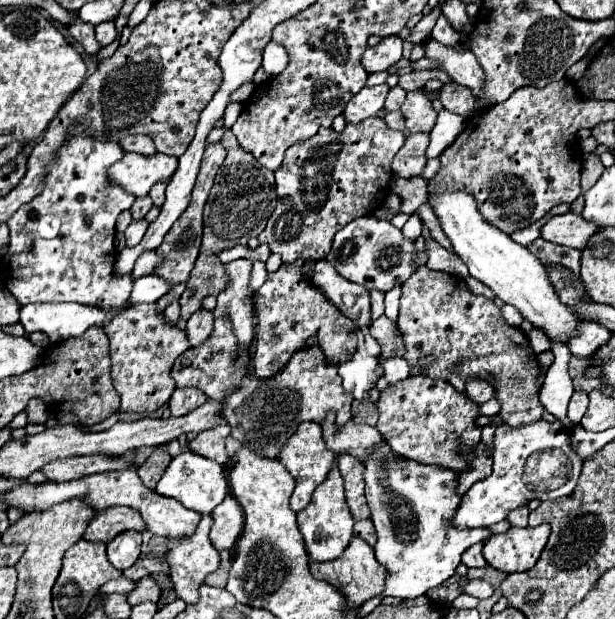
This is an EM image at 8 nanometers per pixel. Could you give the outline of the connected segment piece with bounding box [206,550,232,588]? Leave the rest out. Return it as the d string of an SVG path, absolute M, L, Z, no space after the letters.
M222 550L222 552L220 552L220 558L222 558L222 562L220 562L218 570L212 572L212 574L206 578L206 584L216 586L216 588L224 588L224 586L226 586L228 570L230 570L230 564L232 564L232 562L230 562L230 552L228 552L228 550Z

